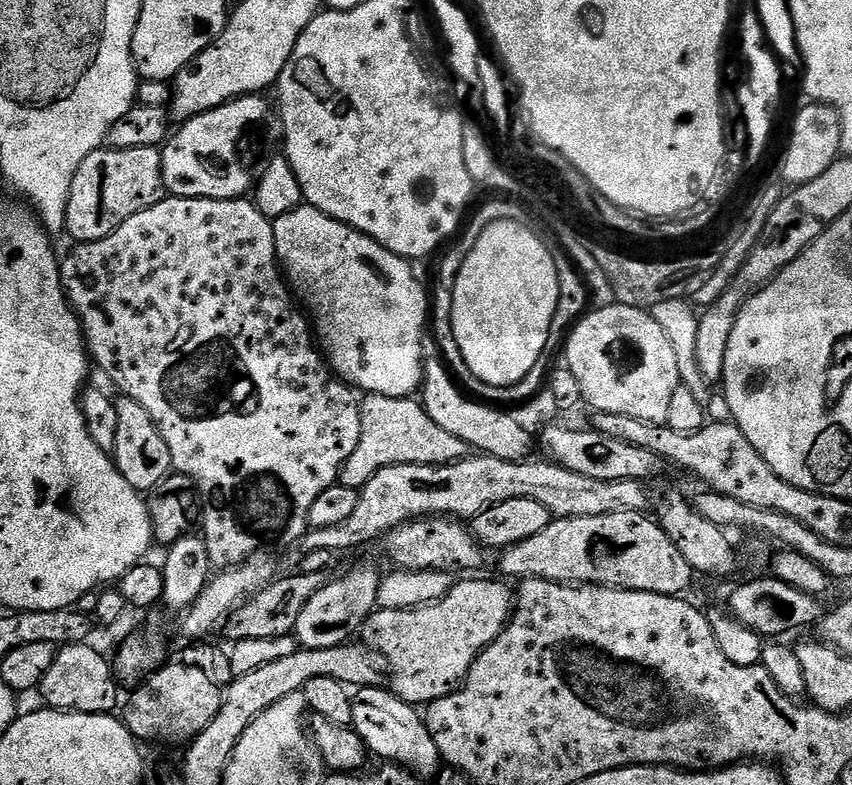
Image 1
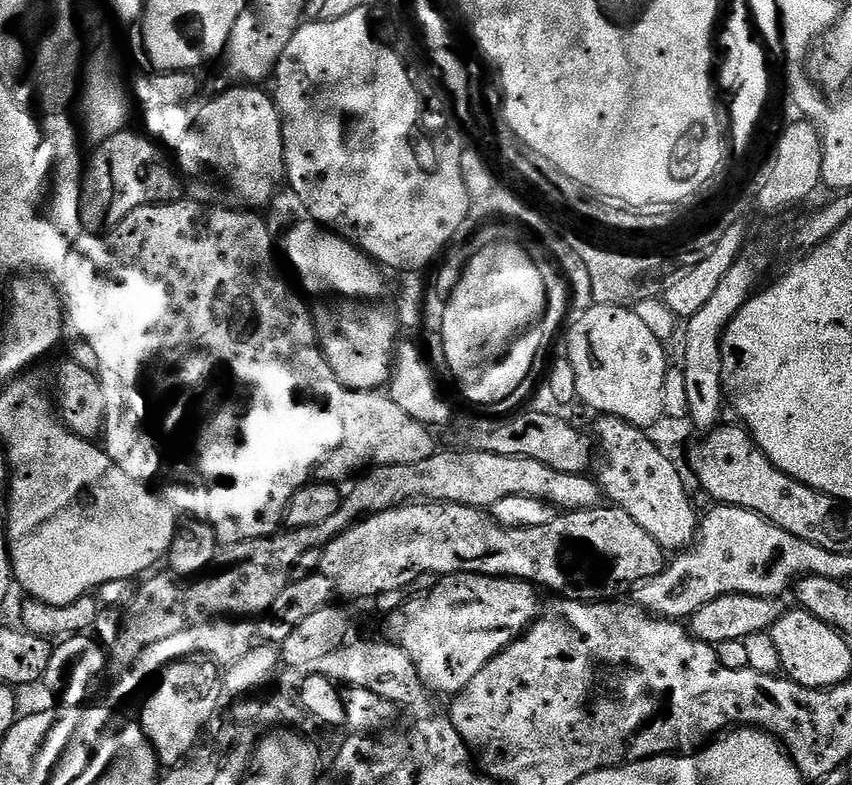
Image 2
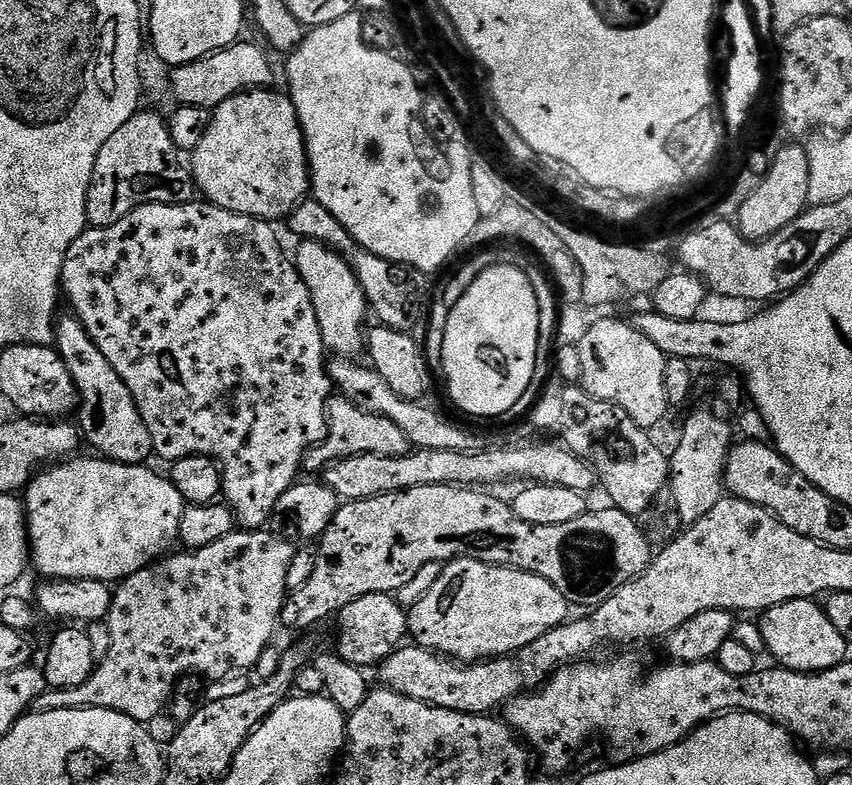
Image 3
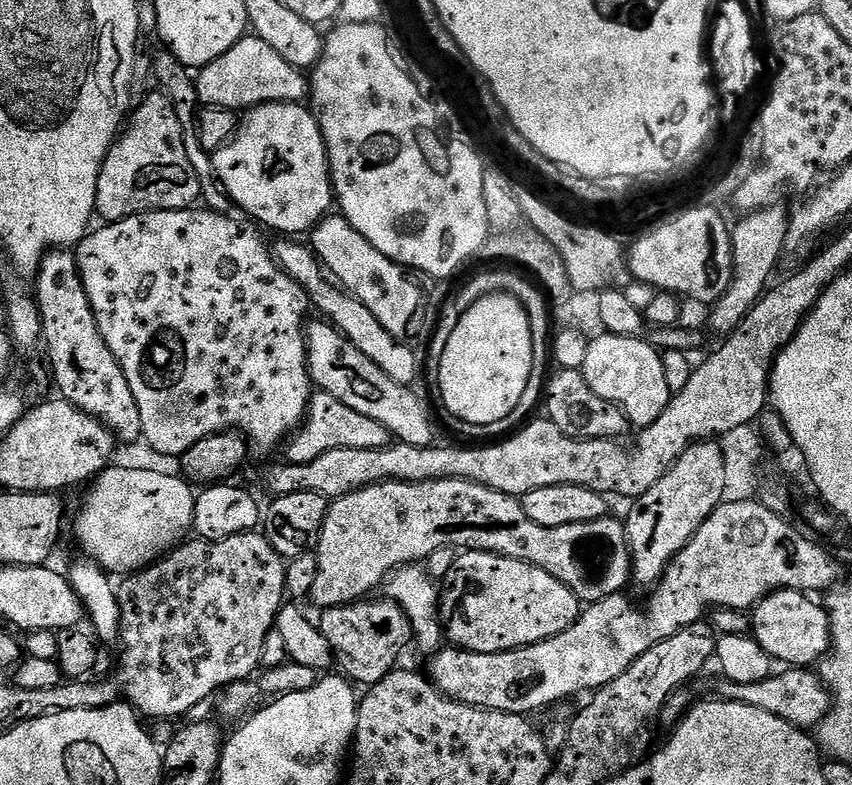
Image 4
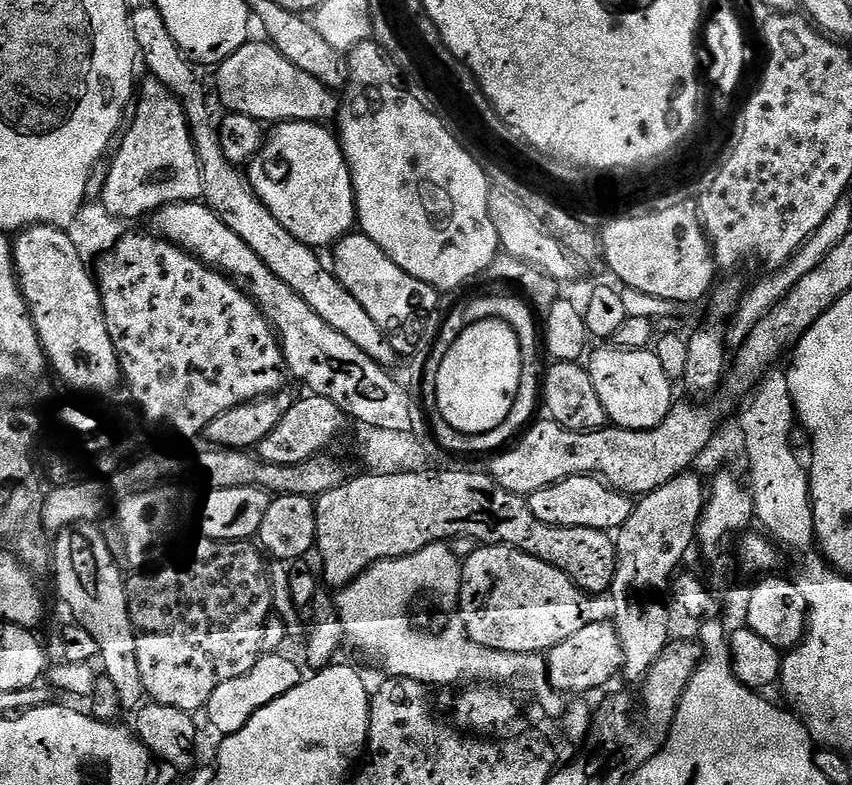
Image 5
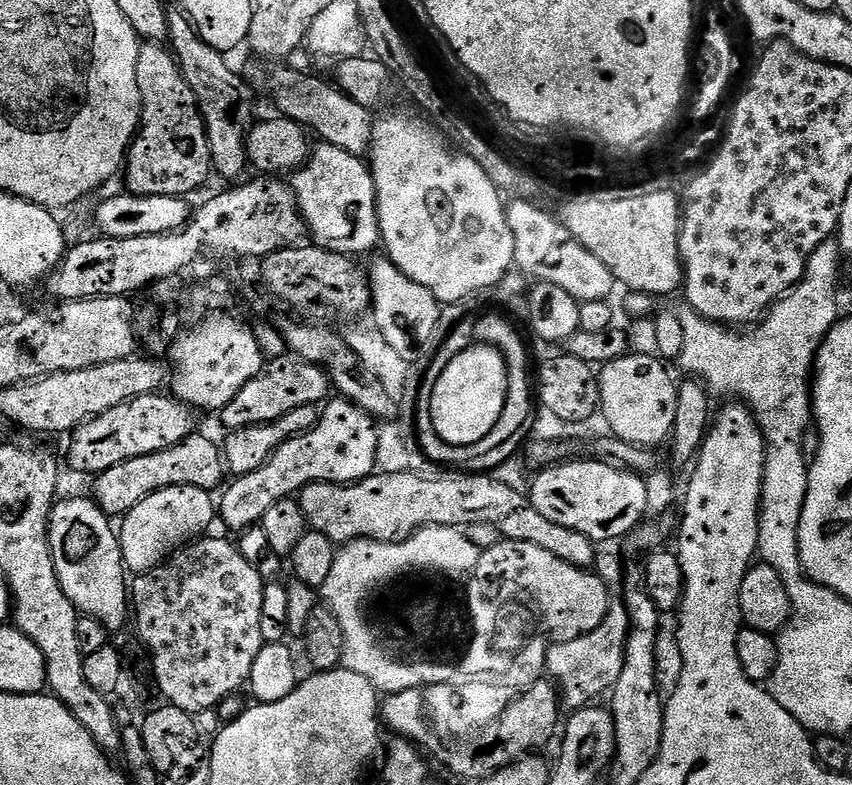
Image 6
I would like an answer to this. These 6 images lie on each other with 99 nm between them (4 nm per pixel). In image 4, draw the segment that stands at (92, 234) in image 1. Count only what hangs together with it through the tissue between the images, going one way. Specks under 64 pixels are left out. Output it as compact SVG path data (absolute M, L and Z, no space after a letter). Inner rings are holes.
M160 90L153 91L131 113L126 127L104 159L98 174L95 215L99 219L101 216L101 221L111 222L140 212L190 208L201 196L202 181L194 166L190 166L182 122L168 97Z

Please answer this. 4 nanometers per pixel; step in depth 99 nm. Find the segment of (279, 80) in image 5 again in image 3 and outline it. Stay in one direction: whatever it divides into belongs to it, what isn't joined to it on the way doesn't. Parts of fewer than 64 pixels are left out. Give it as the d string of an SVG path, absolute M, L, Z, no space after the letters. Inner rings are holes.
M237 42L189 64L175 65L171 69L171 79L176 103L215 110L222 102L226 102L226 98L237 96L239 92L267 89L272 80L272 64L267 56L269 53L256 44L244 43Z

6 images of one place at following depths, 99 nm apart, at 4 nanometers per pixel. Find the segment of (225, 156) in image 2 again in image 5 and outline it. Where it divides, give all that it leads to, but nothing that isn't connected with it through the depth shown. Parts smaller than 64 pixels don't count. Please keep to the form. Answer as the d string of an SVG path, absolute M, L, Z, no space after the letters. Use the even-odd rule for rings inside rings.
M286 120L271 129L267 133L260 152L247 165L246 175L252 183L252 189L256 191L258 198L282 222L286 228L300 243L315 249L335 245L343 236L349 235L357 227L356 219L356 195L352 185L352 172L348 169L348 163L344 152L340 149L340 141L337 133L332 132L320 122L306 122L305 120Z

